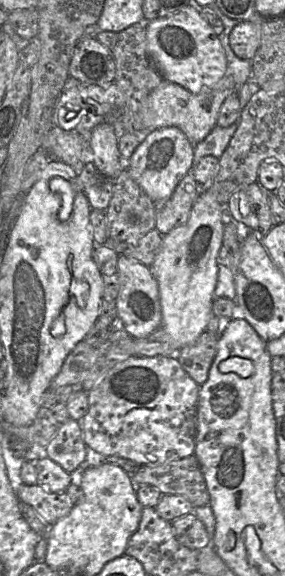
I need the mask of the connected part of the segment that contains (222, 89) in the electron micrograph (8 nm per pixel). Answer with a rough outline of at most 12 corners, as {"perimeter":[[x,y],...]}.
{"perimeter":[[226,74],[193,94],[164,80],[142,101],[149,130],[177,127],[196,145],[235,90]]}

